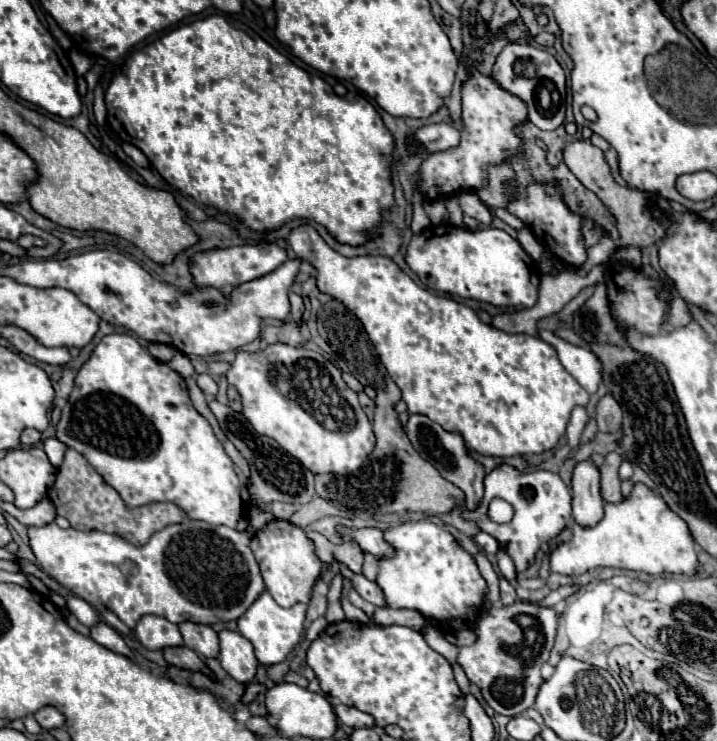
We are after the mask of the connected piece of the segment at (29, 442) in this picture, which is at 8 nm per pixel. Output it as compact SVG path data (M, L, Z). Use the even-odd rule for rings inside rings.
M26 428L22 432L22 438L20 438L22 446L34 446L34 444L40 444L40 440L42 440L42 434L38 430L34 430L34 428Z

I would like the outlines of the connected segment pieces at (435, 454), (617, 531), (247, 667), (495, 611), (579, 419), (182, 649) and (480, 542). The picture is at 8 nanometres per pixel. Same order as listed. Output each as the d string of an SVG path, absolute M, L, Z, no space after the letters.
M410 414L408 424L406 424L406 434L408 434L412 446L416 448L416 452L420 452L420 456L424 456L424 460L428 460L440 472L440 476L444 476L446 480L456 484L466 494L466 506L470 510L474 510L484 494L484 484L482 484L484 466L474 460L468 446L464 444L464 438L460 436L460 432L444 432L444 428L440 428L440 424L428 420L428 416Z
M638 482L630 496L620 504L604 502L604 518L592 528L580 528L580 524L570 522L572 540L558 546L550 554L552 572L558 574L584 574L592 568L624 568L646 574L686 574L694 576L698 568L696 542L692 540L688 524L676 516L664 504L660 492Z
M222 630L220 634L220 662L222 668L238 682L248 684L258 668L258 660L250 640L244 640L240 632Z
M514 602L512 606L494 604L476 622L476 644L460 648L458 664L464 668L468 680L482 690L484 700L498 714L514 718L534 704L536 692L542 684L540 666L550 656L556 628L558 616L554 608L528 602Z
M576 406L572 410L572 418L570 418L570 424L568 424L568 434L566 434L568 436L568 444L570 444L572 450L580 444L580 436L584 432L586 424L588 424L588 412L586 412L586 408L584 406Z
M186 646L164 648L164 650L162 650L162 654L164 654L164 660L166 660L168 664L180 666L180 668L188 668L188 670L202 670L204 674L212 676L212 674L208 672L208 668L204 666L204 660L202 660L194 650L186 648Z
M478 532L478 534L474 534L472 536L474 538L474 542L476 542L476 546L480 546L486 554L496 554L499 549L499 544L490 536L490 534L486 534L486 532Z

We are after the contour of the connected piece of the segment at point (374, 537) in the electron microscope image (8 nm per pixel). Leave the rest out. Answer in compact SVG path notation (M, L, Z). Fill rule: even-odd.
M340 528L340 530L346 532L346 534L350 534L360 544L360 548L364 552L370 552L370 554L374 554L378 558L392 554L392 548L384 542L382 532L376 530L376 528L362 528L362 530L346 530L346 528Z

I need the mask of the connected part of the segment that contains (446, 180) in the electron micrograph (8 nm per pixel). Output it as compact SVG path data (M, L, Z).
M474 66L462 84L460 146L442 154L430 154L414 178L414 190L418 190L426 202L444 202L462 192L488 188L488 166L498 166L524 154L524 142L516 128L526 122L526 112L524 100L512 96L512 92L504 92L496 80Z

